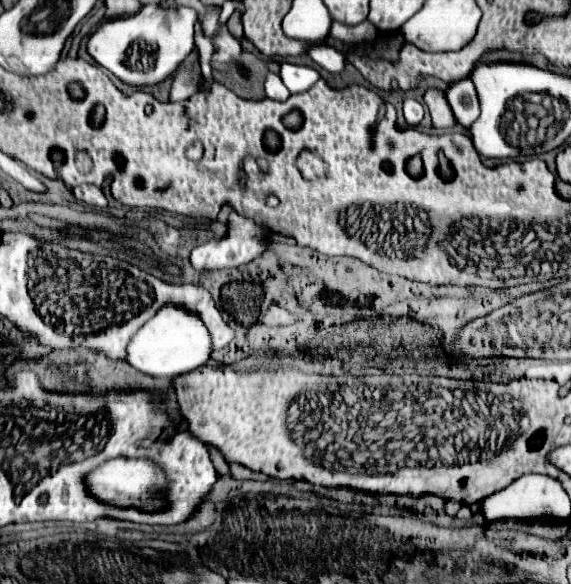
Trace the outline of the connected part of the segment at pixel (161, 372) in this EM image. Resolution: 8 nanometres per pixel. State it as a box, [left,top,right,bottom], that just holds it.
[125,304,213,378]

